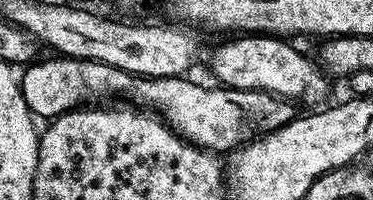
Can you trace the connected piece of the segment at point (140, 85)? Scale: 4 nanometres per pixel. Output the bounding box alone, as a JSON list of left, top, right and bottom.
[20,58,296,153]

